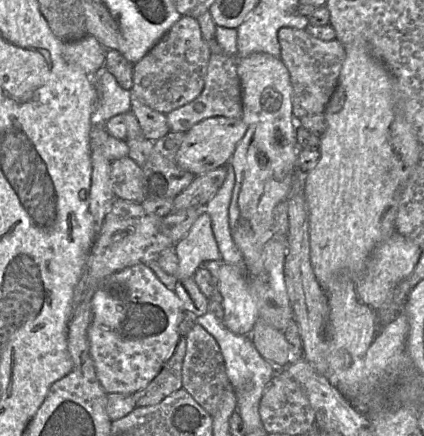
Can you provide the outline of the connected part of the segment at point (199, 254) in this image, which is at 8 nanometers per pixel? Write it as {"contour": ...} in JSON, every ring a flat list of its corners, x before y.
{"contour":[[207,212,196,219,188,234,175,243,173,249,179,260,174,274,177,280,192,277,205,261,223,262]]}

